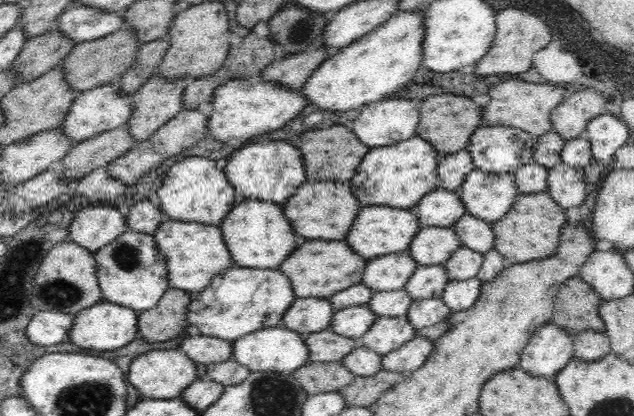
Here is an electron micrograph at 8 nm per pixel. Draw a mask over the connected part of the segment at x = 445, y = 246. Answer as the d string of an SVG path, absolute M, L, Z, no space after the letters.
M422 227L414 235L408 253L419 265L442 265L460 247L452 227Z

